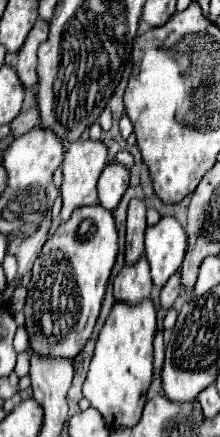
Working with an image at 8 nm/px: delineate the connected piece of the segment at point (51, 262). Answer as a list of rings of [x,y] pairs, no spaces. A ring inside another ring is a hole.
[[[101,204],[77,208],[71,218],[63,222],[57,232],[45,242],[39,258],[35,260],[25,302],[25,330],[29,334],[29,346],[37,356],[73,360],[85,348],[101,312],[105,288],[117,258],[117,242],[119,234],[115,228],[113,212],[101,208]]]

